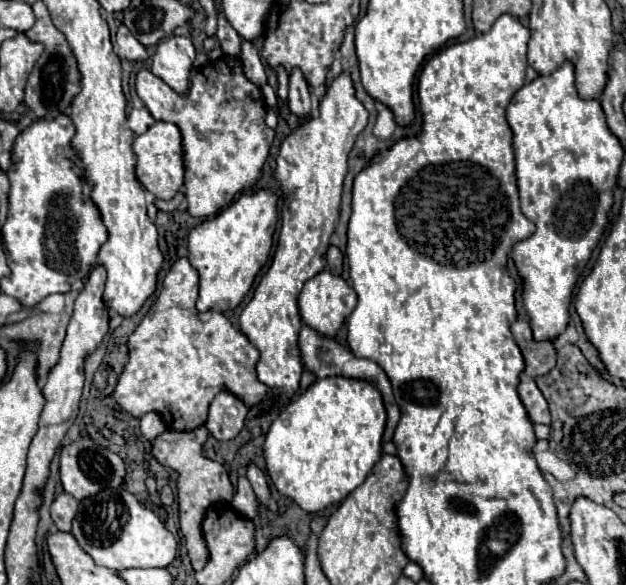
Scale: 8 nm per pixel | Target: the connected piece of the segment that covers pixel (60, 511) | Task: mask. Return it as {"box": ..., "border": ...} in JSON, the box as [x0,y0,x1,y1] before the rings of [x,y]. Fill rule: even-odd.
{"box":[50,493,78,531],"border":[[[60,493],[52,507],[50,507],[50,515],[52,515],[52,521],[54,525],[60,529],[60,531],[70,531],[70,523],[74,519],[78,511],[78,501],[74,497],[70,497],[68,493]]]}

